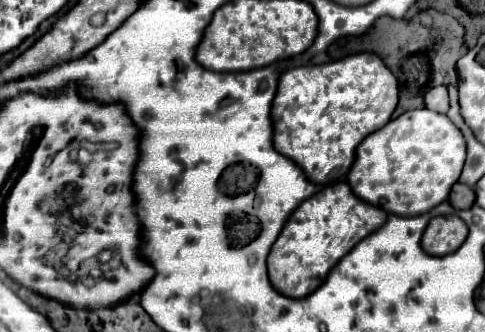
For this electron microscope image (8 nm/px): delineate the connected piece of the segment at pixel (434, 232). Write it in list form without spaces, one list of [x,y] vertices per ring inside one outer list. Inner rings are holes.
[[[458,214],[450,216],[436,216],[428,222],[428,228],[422,236],[422,248],[426,254],[444,256],[456,252],[464,238],[468,236],[468,228]]]

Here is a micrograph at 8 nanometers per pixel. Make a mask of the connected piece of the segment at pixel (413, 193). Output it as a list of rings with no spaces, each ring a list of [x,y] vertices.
[[[428,108],[410,110],[372,132],[356,148],[356,160],[348,172],[348,184],[358,198],[396,216],[420,216],[444,202],[452,184],[460,178],[466,160],[462,132],[444,114]]]

